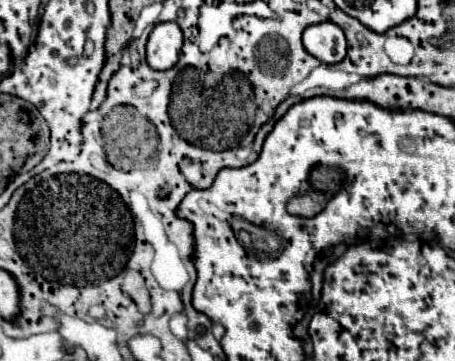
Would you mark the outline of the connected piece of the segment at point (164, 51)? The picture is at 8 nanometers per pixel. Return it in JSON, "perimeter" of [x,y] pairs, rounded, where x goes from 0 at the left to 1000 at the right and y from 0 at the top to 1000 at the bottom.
{"perimeter":[[[345,64],[323,114],[323,175],[345,197],[376,191],[402,130],[402,91],[389,64]]]}

